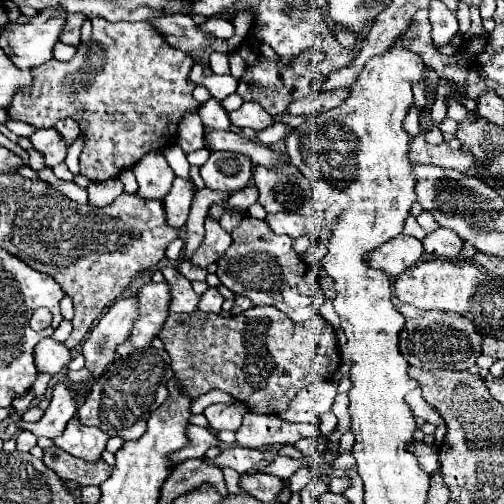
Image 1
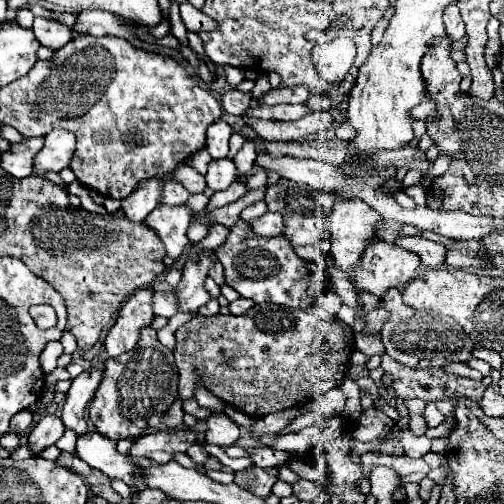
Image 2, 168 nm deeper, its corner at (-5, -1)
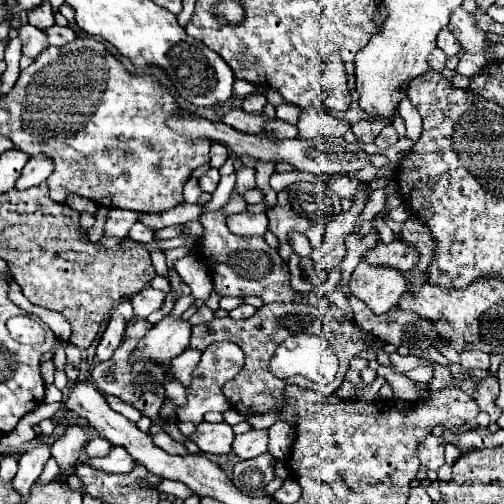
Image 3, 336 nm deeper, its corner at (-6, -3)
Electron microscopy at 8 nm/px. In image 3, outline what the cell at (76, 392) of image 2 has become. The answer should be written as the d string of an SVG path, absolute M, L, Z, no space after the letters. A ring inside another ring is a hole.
M66 425L64 435L52 443L52 457L58 461L62 473L58 479L66 481L66 475L76 467L80 455L84 453L84 447L88 443L88 435L84 427L80 425Z

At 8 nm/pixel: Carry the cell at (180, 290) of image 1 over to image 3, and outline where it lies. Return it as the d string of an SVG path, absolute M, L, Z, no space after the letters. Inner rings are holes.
M146 287L146 289L142 289L140 293L136 293L136 295L132 297L134 311L136 311L140 317L144 317L144 319L146 319L150 313L158 311L158 309L162 307L162 303L164 303L164 293L158 291L158 289L154 289L154 287Z

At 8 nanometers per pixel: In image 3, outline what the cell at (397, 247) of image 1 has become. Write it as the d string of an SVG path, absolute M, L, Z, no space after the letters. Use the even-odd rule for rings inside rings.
M360 261L352 271L348 287L352 295L360 297L374 313L380 315L398 305L398 299L406 291L406 277L400 269Z

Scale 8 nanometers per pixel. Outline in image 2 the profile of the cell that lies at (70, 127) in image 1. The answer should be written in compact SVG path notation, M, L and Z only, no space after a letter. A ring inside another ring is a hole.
M53 129L45 135L45 145L33 159L33 171L37 175L43 175L47 171L59 173L71 163L75 151L75 137L69 131Z

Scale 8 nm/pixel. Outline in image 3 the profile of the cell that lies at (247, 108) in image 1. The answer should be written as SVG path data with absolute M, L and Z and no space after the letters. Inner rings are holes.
M309 107L302 109L298 118L298 137L310 139L310 137L342 137L346 131L350 131L348 123L338 121L328 111Z

